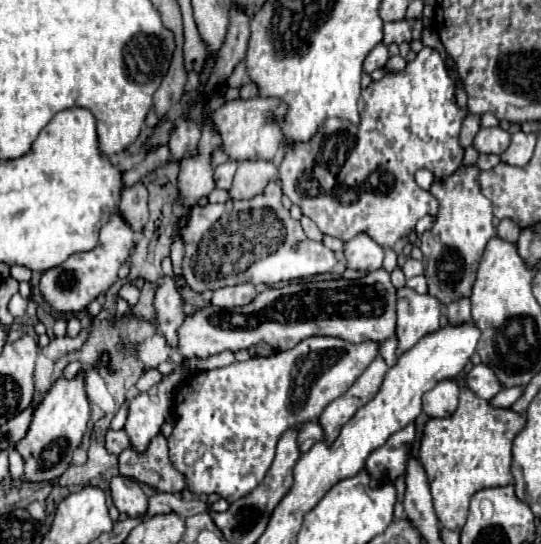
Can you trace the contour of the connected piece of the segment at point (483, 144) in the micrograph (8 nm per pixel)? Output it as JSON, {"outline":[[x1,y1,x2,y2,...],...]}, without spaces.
{"outline":[[490,127,490,129,480,129,474,137,474,143,478,153,504,153,506,147,510,145,510,133,500,129,500,127]]}

